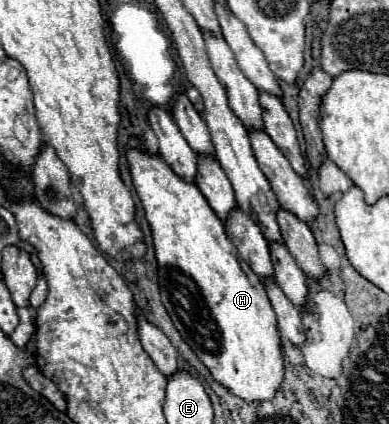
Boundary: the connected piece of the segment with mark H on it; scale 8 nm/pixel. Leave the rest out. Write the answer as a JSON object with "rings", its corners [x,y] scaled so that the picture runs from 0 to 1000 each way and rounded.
{"rings":[[[329,351],[324,375],[334,389],[339,432],[391,540],[416,715],[447,771],[514,842],[514,851],[540,870],[550,899],[571,903],[581,917],[638,950],[699,941],[725,903],[730,847],[720,828],[710,743],[684,700],[674,658],[658,658],[658,644],[617,611],[607,583],[581,559],[576,526],[545,498],[504,432],[458,417],[411,366],[391,366],[360,351]]]}

